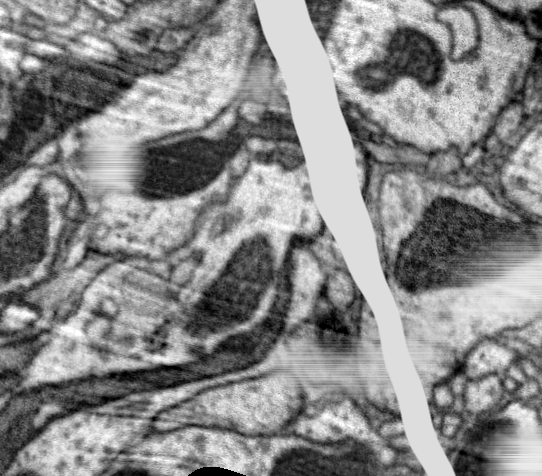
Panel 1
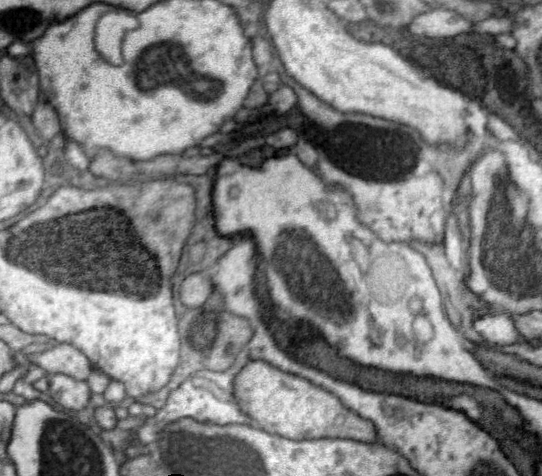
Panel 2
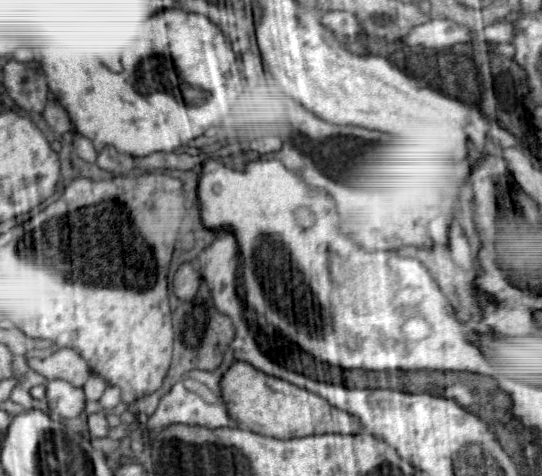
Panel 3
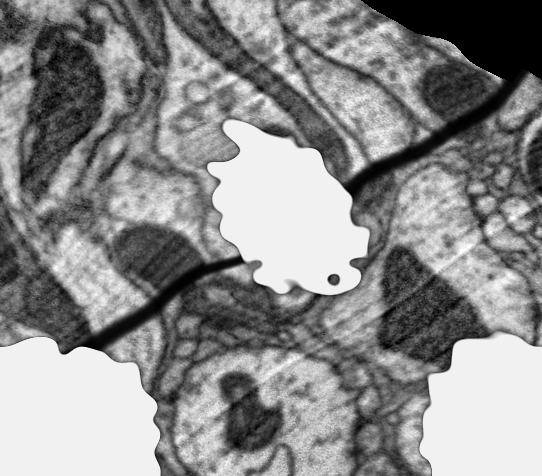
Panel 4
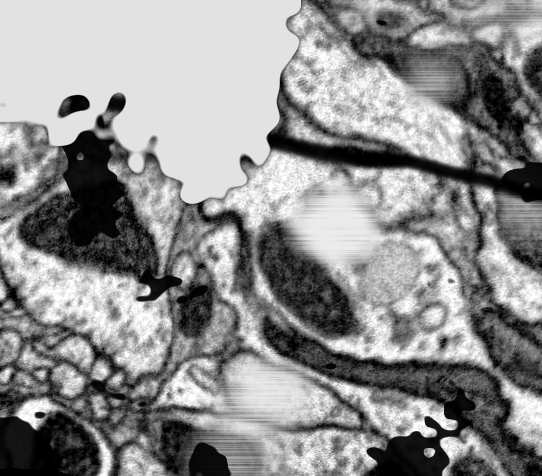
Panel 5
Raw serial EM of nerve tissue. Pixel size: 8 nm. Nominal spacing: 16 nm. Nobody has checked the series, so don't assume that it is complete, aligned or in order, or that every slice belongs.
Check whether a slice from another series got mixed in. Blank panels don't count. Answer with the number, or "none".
none

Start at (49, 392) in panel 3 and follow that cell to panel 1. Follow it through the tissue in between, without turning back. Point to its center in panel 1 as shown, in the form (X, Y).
(480, 396)

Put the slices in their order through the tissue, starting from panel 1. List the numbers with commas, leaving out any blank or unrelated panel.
1, 2, 3, 4, 5

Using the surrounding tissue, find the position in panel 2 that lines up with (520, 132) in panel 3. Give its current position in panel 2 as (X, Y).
(520, 124)

